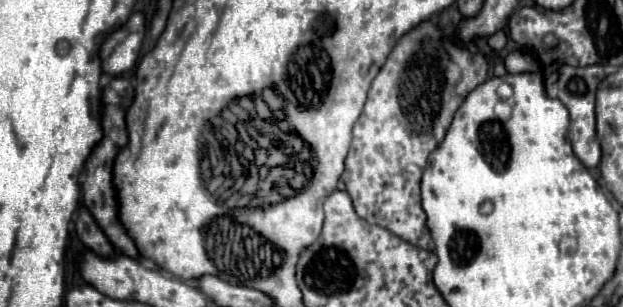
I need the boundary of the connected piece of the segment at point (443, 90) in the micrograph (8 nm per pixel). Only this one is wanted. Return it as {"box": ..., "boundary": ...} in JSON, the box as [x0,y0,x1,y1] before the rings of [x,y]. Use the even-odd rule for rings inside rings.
{"box":[341,20,487,250],"boundary":[[[431,20],[417,24],[399,38],[375,76],[365,108],[353,126],[353,140],[341,176],[355,212],[363,220],[391,230],[417,248],[435,250],[421,208],[421,174],[465,96],[485,82],[487,68],[481,54],[453,44]]]}

